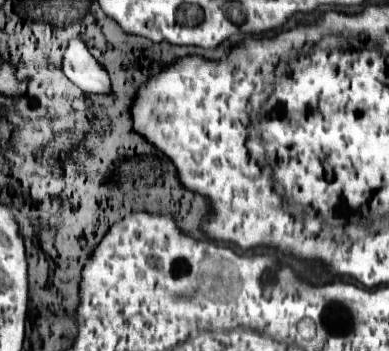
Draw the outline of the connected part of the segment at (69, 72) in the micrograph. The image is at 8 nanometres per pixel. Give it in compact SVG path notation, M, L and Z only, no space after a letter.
M73 38L63 56L65 76L85 92L109 94L111 80L105 74L105 68L91 56L81 38Z

